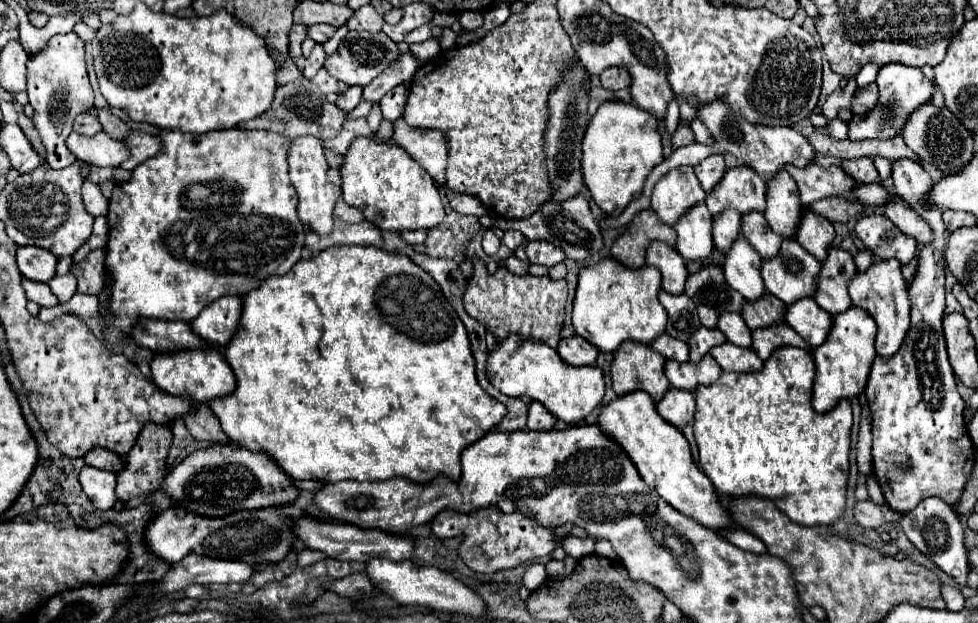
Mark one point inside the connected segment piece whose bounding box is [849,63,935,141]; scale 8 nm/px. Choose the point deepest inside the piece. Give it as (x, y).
(905, 88)

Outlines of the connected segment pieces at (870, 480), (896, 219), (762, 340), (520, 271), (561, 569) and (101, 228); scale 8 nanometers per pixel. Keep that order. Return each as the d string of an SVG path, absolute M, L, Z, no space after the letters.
M873 475L867 477L867 489L869 489L869 499L873 503L877 503L877 505L883 505L885 503L885 497L881 493L881 487L879 487L879 483L877 483L877 479Z
M901 199L893 201L893 205L885 207L885 217L889 217L905 235L917 239L919 245L933 239L931 227L925 219L921 219L909 205L905 205Z
M779 323L779 325L769 325L765 329L755 329L751 331L753 345L751 349L765 361L777 347L781 345L793 345L801 349L811 349L809 343L805 343L789 325Z
M515 255L507 259L507 265L505 265L505 267L507 267L511 273L515 273L515 275L527 275L527 273L529 273L529 265L527 265L527 261L517 259Z
M565 555L565 559L561 559L561 561L555 561L555 559L551 559L549 563L547 563L547 573L549 573L549 577L567 577L571 571L573 571L573 567L575 567L575 563L577 563L577 559L573 559L573 557L569 557L569 555Z
M97 217L89 241L87 241L85 245L81 245L81 249L77 249L77 253L73 255L73 263L83 261L89 251L93 251L93 249L103 249L105 245L107 245L107 219L105 219L105 217Z

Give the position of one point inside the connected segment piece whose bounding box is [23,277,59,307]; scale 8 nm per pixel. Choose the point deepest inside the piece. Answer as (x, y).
(39, 292)

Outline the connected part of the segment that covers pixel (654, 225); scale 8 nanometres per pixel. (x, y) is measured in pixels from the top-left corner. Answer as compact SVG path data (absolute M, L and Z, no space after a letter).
M651 209L639 211L627 231L613 243L611 255L627 267L643 267L645 251L653 239L675 245L675 229L665 225Z

